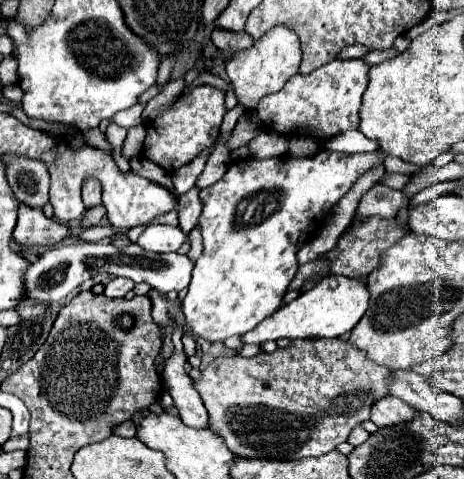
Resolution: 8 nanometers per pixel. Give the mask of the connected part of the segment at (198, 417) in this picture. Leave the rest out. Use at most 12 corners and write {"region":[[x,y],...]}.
{"region":[[174,325],[174,355],[162,379],[180,419],[208,427],[206,407],[184,371],[182,331]]}

